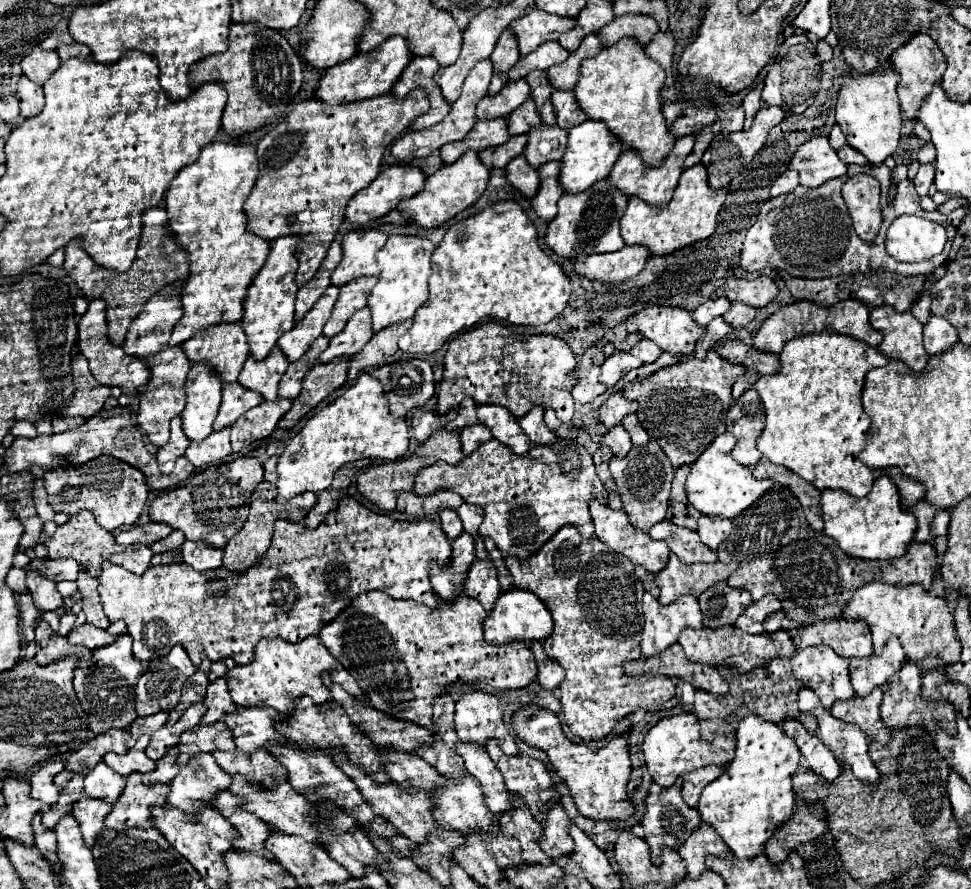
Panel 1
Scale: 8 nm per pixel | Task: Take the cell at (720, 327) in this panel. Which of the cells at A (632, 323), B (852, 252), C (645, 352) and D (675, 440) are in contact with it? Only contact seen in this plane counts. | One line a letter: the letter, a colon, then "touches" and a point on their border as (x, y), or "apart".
A: touches (698, 340)
B: apart
C: apart
D: touches (704, 356)

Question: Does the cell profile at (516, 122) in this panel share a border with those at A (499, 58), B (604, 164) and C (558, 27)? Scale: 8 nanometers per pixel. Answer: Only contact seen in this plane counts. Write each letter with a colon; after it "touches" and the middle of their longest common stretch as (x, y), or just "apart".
A: apart
B: apart
C: apart

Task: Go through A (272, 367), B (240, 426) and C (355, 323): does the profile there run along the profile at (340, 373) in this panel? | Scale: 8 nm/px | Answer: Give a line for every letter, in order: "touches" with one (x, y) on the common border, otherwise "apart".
A: apart
B: touches (285, 413)
C: touches (332, 360)

